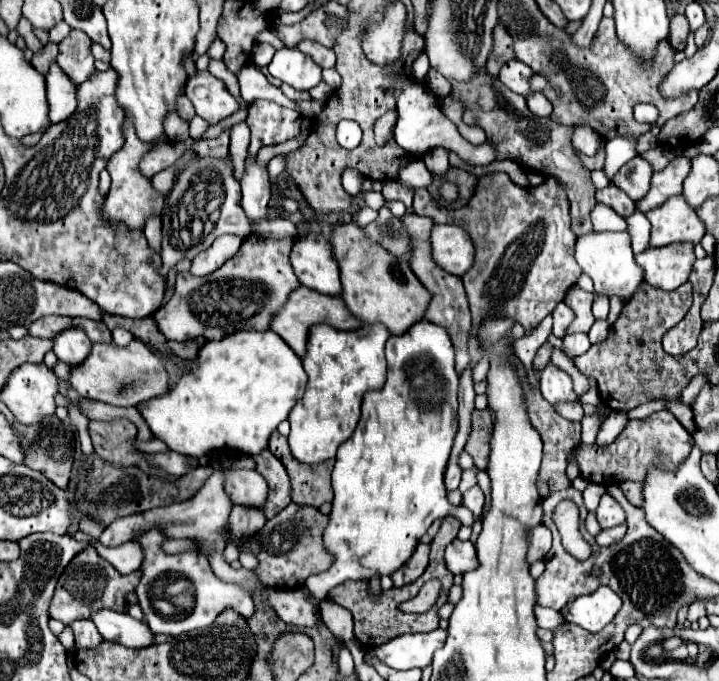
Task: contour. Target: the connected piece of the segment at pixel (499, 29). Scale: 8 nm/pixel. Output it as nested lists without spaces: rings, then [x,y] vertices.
[[[497,24],[495,30],[493,30],[493,52],[487,58],[487,70],[489,70],[489,74],[497,76],[499,70],[501,70],[501,66],[507,60],[511,60],[511,58],[515,58],[515,54],[513,54],[513,40],[509,38],[507,30],[501,24]]]

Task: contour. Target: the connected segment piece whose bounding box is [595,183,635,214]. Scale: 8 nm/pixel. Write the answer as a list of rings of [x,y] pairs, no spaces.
[[[613,183],[601,190],[597,190],[595,198],[599,203],[609,204],[617,214],[633,214],[633,210],[635,210],[635,204],[629,200],[627,194]]]

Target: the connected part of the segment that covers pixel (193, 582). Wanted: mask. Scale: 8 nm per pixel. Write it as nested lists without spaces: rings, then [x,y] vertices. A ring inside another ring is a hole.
[[[159,530],[143,532],[137,536],[145,550],[143,560],[143,576],[137,586],[137,598],[139,606],[145,612],[147,624],[155,634],[173,634],[179,636],[183,632],[207,628],[213,624],[213,620],[225,610],[231,608],[243,618],[251,616],[255,606],[251,600],[251,594],[245,594],[245,590],[239,584],[223,582],[217,578],[209,566],[209,560],[199,552],[183,552],[183,554],[163,554],[159,544],[165,540],[165,536]]]

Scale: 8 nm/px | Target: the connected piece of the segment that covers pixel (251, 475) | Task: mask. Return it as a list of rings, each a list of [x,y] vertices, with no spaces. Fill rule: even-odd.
[[[223,470],[225,492],[233,504],[263,508],[267,498],[267,482],[257,470]]]

